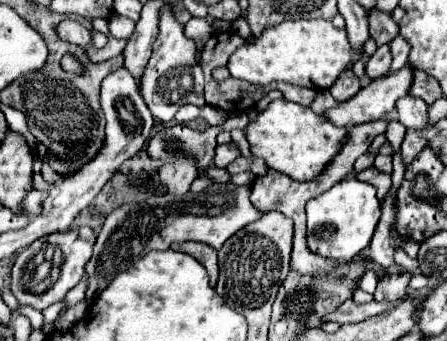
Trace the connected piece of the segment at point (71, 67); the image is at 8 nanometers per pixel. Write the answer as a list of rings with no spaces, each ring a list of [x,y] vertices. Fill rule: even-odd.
[[[70,52],[63,57],[62,61],[62,70],[64,72],[81,75],[84,73],[84,67],[81,63],[74,57]]]

